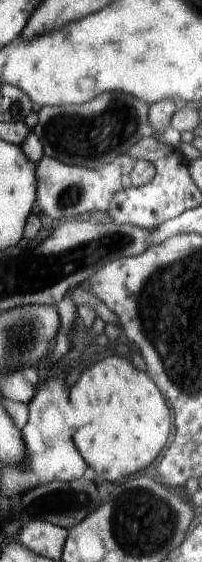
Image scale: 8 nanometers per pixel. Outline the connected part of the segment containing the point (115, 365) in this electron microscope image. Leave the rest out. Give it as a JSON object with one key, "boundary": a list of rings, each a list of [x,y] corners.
{"boundary":[[[116,355],[96,362],[80,374],[72,389],[72,404],[69,409],[72,437],[79,454],[87,466],[95,470],[101,480],[119,480],[147,468],[167,444],[171,430],[171,414],[167,402],[152,378],[138,370],[127,359]]]}

